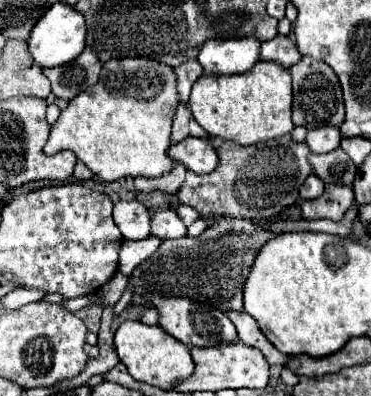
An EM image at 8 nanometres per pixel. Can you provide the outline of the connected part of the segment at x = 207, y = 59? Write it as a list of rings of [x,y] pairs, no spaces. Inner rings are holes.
[[[255,37],[207,41],[199,51],[197,61],[203,67],[203,75],[245,73],[259,61],[259,45],[261,43]]]

